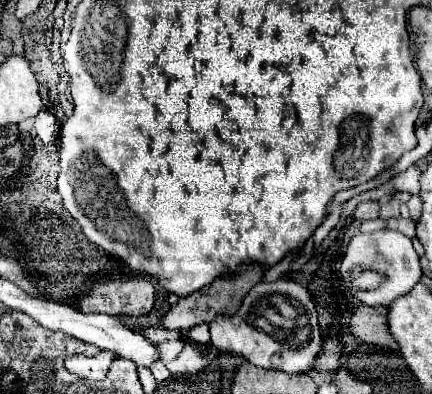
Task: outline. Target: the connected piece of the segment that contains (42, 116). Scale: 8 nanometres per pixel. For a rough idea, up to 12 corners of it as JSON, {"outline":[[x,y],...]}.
{"outline":[[46,110],[35,117],[37,136],[49,136],[55,130],[55,118]]}

